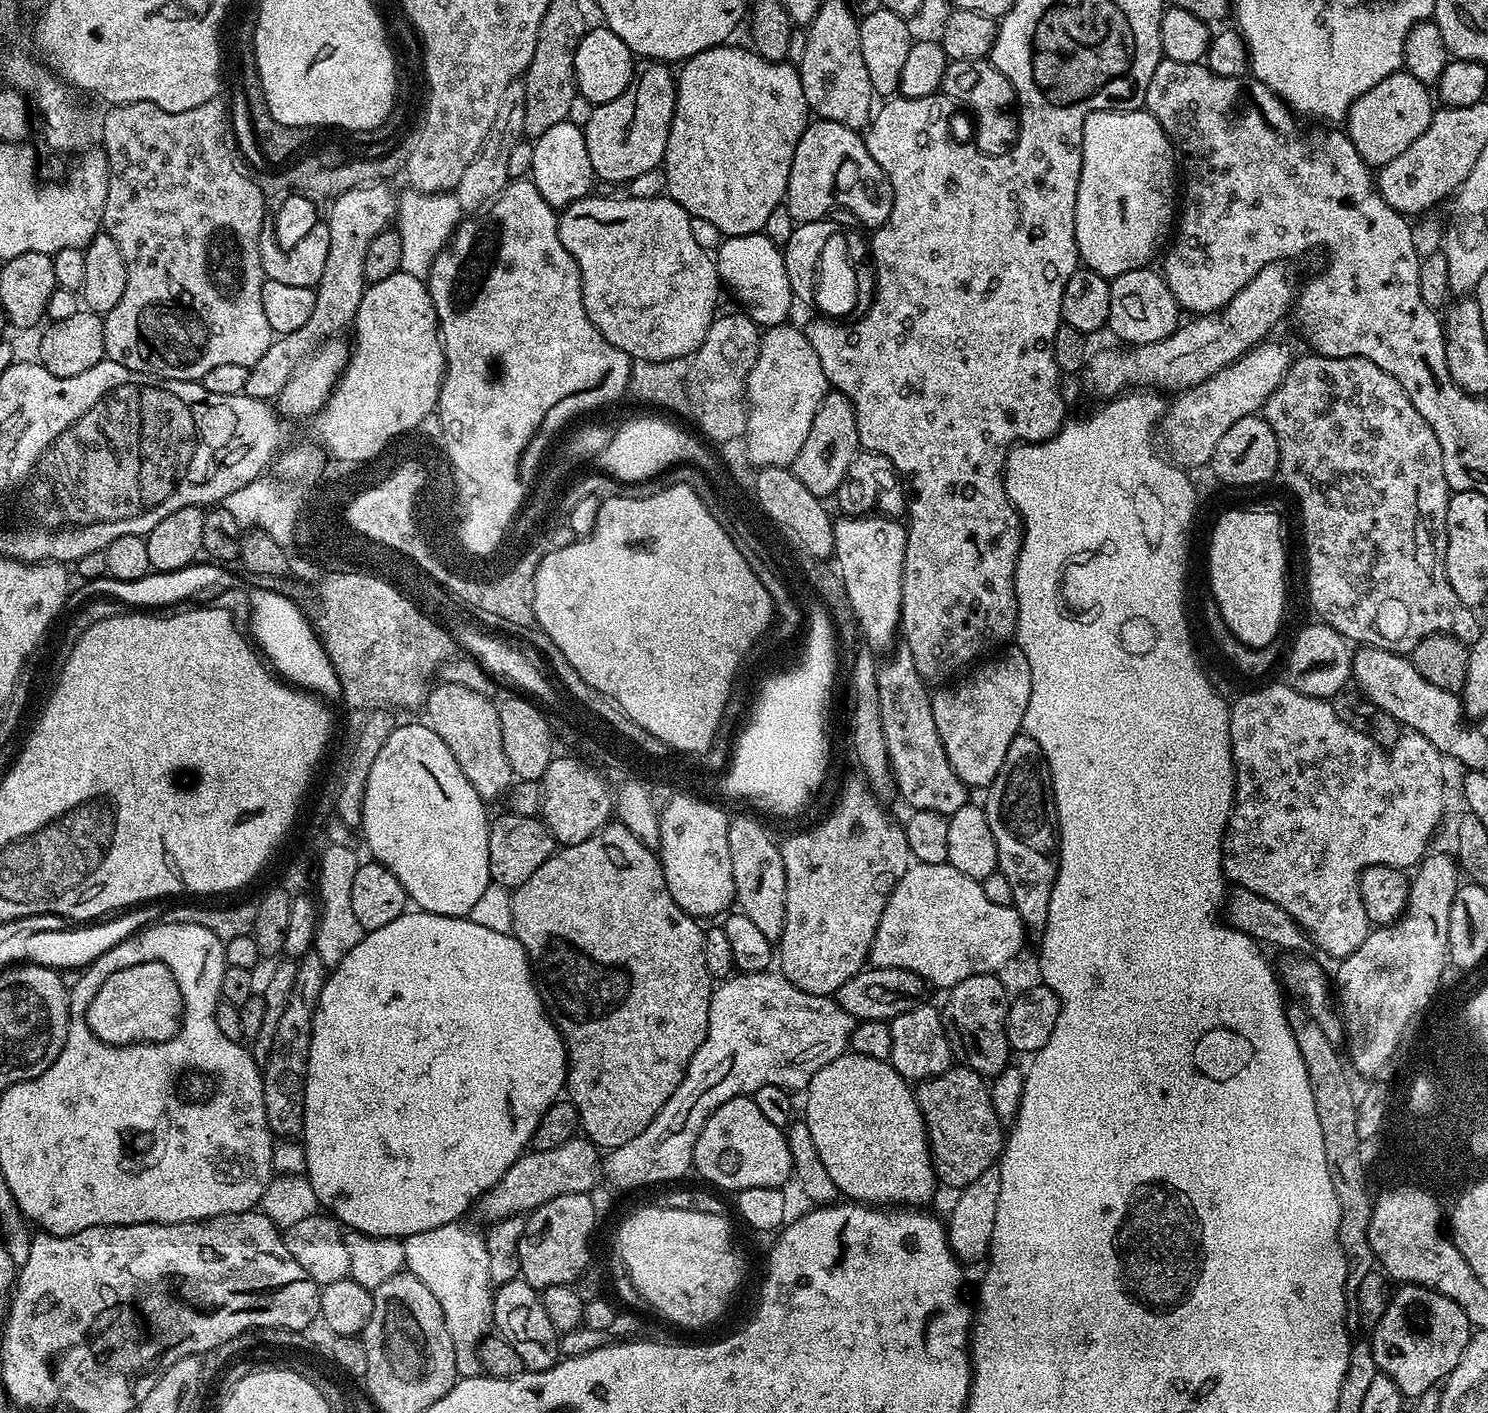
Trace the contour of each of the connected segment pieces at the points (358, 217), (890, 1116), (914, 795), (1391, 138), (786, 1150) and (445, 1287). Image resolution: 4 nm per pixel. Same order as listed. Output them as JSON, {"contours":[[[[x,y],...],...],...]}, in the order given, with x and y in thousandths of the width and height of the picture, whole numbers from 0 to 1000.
{"contours":[[[[260,130],[250,130],[233,134],[226,142],[220,145],[219,158],[222,163],[222,178],[219,179],[219,189],[216,193],[216,200],[212,202],[211,222],[203,234],[183,240],[183,244],[171,256],[168,261],[163,280],[174,283],[185,284],[190,273],[195,270],[198,262],[204,257],[216,243],[228,238],[237,231],[241,217],[246,203],[245,192],[246,191],[246,177],[249,171],[254,168],[267,155],[267,139]]],[[[571,743],[567,747],[560,749],[560,752],[552,754],[552,757],[550,757],[550,760],[547,760],[547,763],[542,769],[542,775],[543,776],[540,778],[539,793],[544,798],[545,805],[547,805],[547,810],[550,812],[550,817],[552,817],[552,823],[555,825],[555,829],[558,831],[558,834],[560,837],[560,839],[563,840],[565,847],[569,848],[573,851],[607,851],[610,854],[623,853],[621,851],[628,845],[629,841],[630,841],[629,826],[626,824],[626,813],[624,811],[624,800],[616,779],[614,768],[608,764],[608,762],[604,762],[600,757],[597,751],[582,749],[579,746]]],[[[605,454],[601,456],[596,462],[597,464],[589,473],[589,482],[590,483],[590,500],[593,500],[593,519],[595,519],[595,531],[597,531],[597,543],[599,544],[599,551],[601,553],[601,560],[605,561],[605,563],[611,570],[611,573],[615,573],[619,572],[620,573],[628,573],[634,577],[640,577],[641,573],[647,573],[648,569],[651,568],[652,558],[651,556],[646,553],[644,548],[641,548],[641,545],[638,542],[638,536],[636,536],[636,531],[633,528],[633,522],[630,522],[630,514],[628,514],[628,502],[626,502],[626,494],[625,492],[624,485],[622,484],[620,480],[617,477],[617,471],[614,471],[614,463],[612,463],[612,457],[609,455]]],[[[942,50],[929,55],[929,58],[926,58],[926,61],[923,61],[909,73],[905,83],[905,88],[906,88],[905,96],[909,98],[913,109],[920,117],[929,117],[931,115],[934,115],[934,112],[940,112],[940,109],[942,109],[945,106],[945,103],[948,103],[948,100],[950,100],[950,98],[953,98],[956,95],[956,92],[958,92],[958,89],[961,89],[963,79],[964,68],[960,60],[953,58],[953,55],[948,54],[946,50]]],[[[501,774],[496,777],[491,777],[483,786],[477,788],[477,791],[472,797],[469,805],[466,808],[465,815],[465,827],[470,829],[474,834],[482,841],[492,841],[497,842],[504,839],[517,839],[518,841],[527,841],[529,835],[533,834],[533,824],[531,817],[531,811],[529,810],[528,799],[520,797],[509,786],[507,778],[505,775]]],[[[307,865],[306,866],[298,866],[294,868],[292,870],[284,870],[281,873],[276,873],[271,875],[270,878],[272,882],[272,895],[271,897],[278,901],[278,902],[282,905],[284,910],[286,910],[289,913],[289,916],[292,916],[292,919],[294,919],[294,924],[297,924],[297,930],[300,933],[300,941],[302,941],[302,947],[305,950],[305,964],[306,965],[307,975],[311,975],[313,974],[322,974],[323,973],[323,967],[323,950],[326,946],[331,942],[332,938],[331,936],[331,918],[332,916],[332,909],[329,904],[329,888],[327,885],[326,873],[320,869],[314,869],[312,865]]]]}

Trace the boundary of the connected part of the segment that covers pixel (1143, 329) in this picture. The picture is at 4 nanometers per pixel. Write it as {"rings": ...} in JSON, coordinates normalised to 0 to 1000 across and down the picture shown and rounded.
{"rings":[[[769,188],[757,191],[746,198],[746,222],[744,231],[758,245],[778,243],[790,236],[794,226],[794,219],[791,215],[786,202],[776,189]]]}

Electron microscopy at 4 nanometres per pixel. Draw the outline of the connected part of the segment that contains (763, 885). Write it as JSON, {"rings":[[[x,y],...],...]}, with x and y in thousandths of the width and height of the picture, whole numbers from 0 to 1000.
{"rings":[[[494,577],[489,581],[491,616],[495,628],[494,639],[515,664],[524,666],[528,653],[528,613],[526,610],[524,597],[508,577]]]}

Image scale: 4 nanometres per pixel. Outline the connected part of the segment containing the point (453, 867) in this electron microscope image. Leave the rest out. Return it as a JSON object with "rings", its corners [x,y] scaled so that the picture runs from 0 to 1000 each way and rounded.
{"rings":[[[287,512],[272,512],[269,515],[269,513],[264,515],[262,522],[259,522],[259,528],[257,528],[257,531],[254,531],[254,536],[251,536],[251,542],[249,542],[249,548],[246,551],[246,556],[245,557],[243,582],[241,588],[245,589],[245,594],[247,597],[248,602],[250,602],[249,608],[257,612],[257,614],[261,614],[262,619],[265,619],[265,621],[267,621],[267,624],[270,624],[275,638],[282,645],[295,648],[314,649],[315,645],[319,644],[319,640],[321,639],[321,635],[331,625],[329,621],[329,596],[328,595],[329,577],[328,577],[328,575],[325,572],[327,572],[326,566],[321,562],[321,559],[319,559],[319,556],[316,556],[316,551],[313,551],[313,548],[310,548],[310,542],[308,542],[305,534],[302,534],[302,530],[300,528],[300,525],[297,525],[297,522],[294,522],[294,519],[292,519],[292,517],[288,515]]]}

